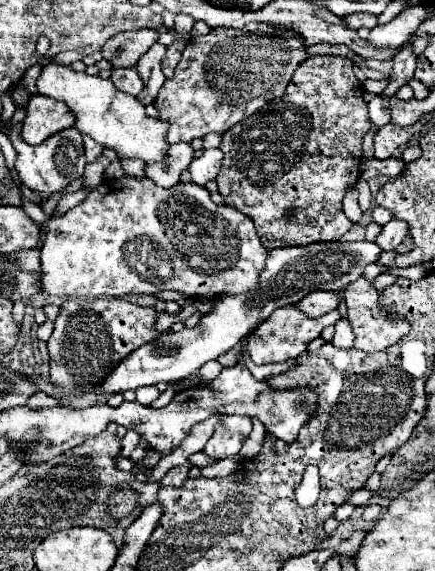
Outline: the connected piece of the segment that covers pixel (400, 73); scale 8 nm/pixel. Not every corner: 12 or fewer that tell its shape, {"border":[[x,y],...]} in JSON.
{"border":[[415,34],[403,52],[393,60],[391,82],[383,90],[395,96],[413,78],[415,56],[411,46]]}

